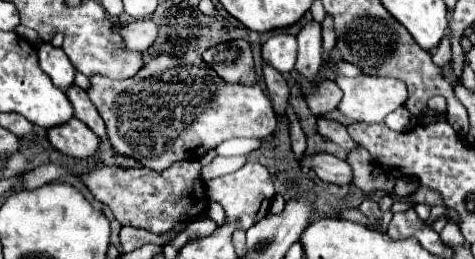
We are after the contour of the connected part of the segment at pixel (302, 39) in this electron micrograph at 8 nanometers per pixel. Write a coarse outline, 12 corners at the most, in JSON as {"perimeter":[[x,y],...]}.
{"perimeter":[[312,21],[298,33],[294,69],[312,83],[322,63],[322,33]]}

